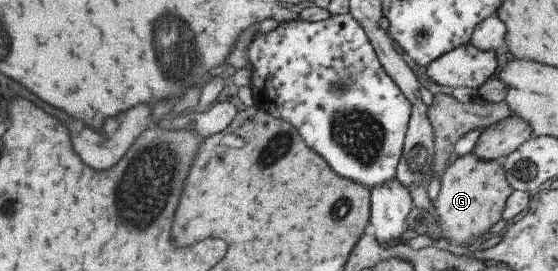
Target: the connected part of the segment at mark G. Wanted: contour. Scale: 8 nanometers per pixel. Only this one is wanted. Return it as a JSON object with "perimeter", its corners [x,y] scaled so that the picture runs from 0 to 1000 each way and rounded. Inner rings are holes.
{"perimeter":[[[848,565],[826,572],[796,627],[789,686],[774,756],[783,793],[780,823],[789,852],[787,882],[806,904],[839,911],[857,875],[898,808],[905,742],[916,723],[916,690],[901,646],[892,594],[866,594]]]}

